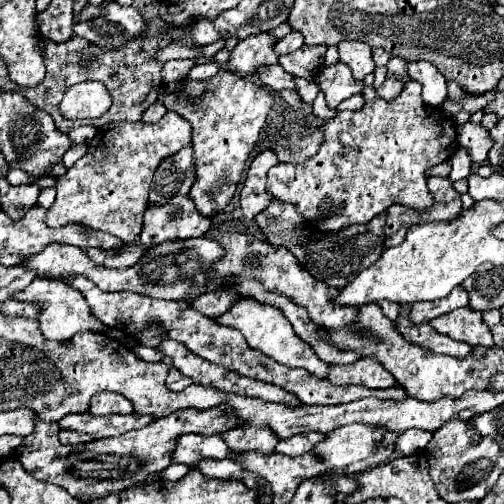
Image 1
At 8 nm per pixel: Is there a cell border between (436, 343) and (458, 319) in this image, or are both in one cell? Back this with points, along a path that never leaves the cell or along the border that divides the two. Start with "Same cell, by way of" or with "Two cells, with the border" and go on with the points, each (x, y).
Two cells, with the border (430, 322), (431, 326), (439, 334), (449, 336), (449, 338), (456, 341), (466, 342), (472, 347)

